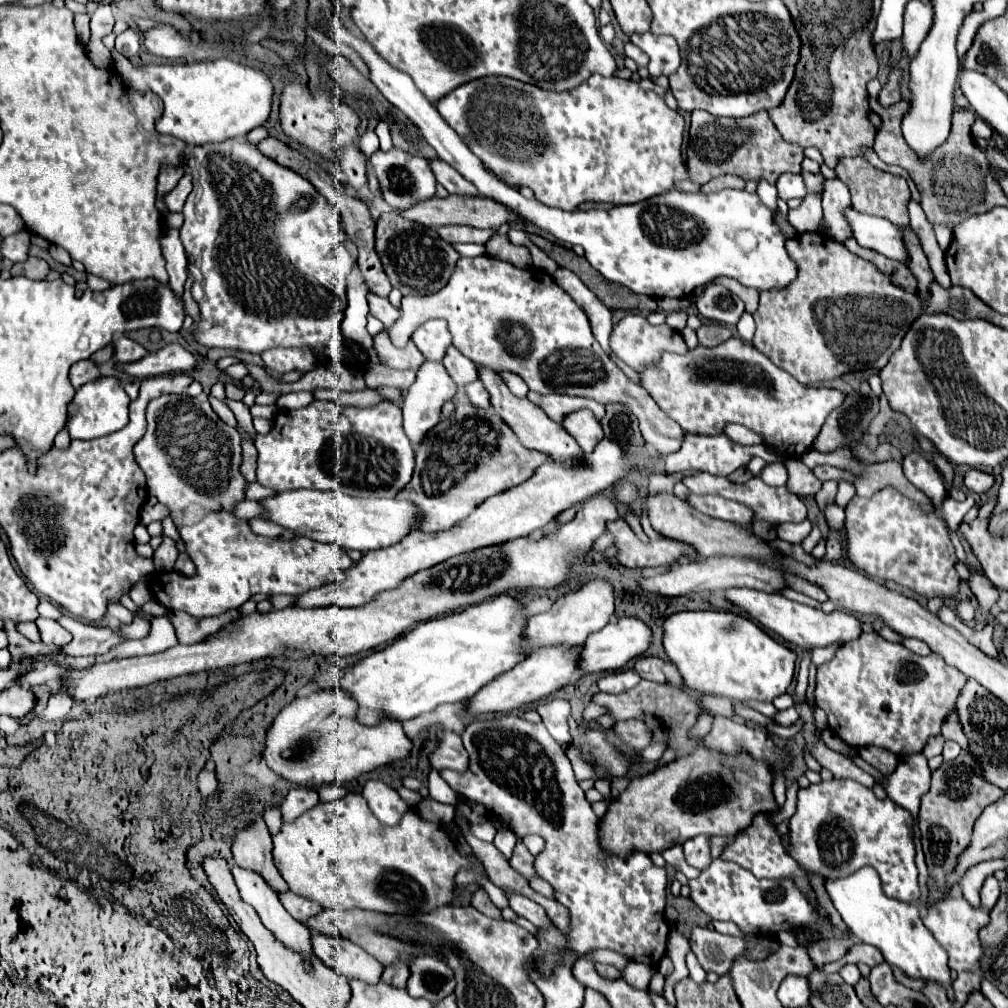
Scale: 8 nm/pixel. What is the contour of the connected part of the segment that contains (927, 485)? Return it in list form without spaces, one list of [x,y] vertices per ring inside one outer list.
[[[916,451],[906,453],[902,459],[902,471],[904,471],[904,477],[912,485],[916,485],[920,491],[924,491],[932,499],[936,509],[942,507],[942,501],[946,497],[944,481],[940,479],[934,465],[928,459],[924,459],[924,455],[920,455]]]

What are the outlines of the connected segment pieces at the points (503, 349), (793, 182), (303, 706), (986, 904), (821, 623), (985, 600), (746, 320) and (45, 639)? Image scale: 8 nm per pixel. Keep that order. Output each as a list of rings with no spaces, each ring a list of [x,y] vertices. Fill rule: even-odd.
[[[490,255],[460,257],[444,289],[424,297],[402,297],[400,309],[402,317],[392,329],[384,329],[398,349],[410,341],[408,337],[422,323],[446,319],[452,343],[478,367],[512,371],[526,381],[530,391],[542,395],[556,391],[562,395],[590,397],[598,403],[622,403],[640,419],[644,439],[660,453],[672,453],[684,441],[686,431],[656,407],[656,401],[644,387],[634,385],[616,363],[606,357],[590,331],[586,313],[576,301],[554,283],[552,275],[536,267],[520,269]],[[518,325],[524,327],[520,331],[530,333],[524,357],[514,337]]]
[[[784,173],[780,175],[780,179],[776,181],[776,189],[778,189],[778,197],[788,201],[792,197],[804,197],[806,195],[806,187],[800,175],[796,173]]]
[[[342,689],[314,691],[312,695],[308,695],[304,699],[296,699],[292,703],[288,703],[278,713],[274,723],[268,727],[268,733],[264,739],[264,749],[260,755],[266,759],[268,767],[276,775],[280,775],[296,785],[302,785],[302,787],[318,787],[324,783],[350,783],[356,777],[360,777],[362,773],[368,773],[392,759],[402,759],[410,753],[412,741],[404,735],[402,725],[398,721],[384,719],[378,727],[364,727],[354,719],[354,713],[356,713],[356,703]]]
[[[990,875],[990,877],[986,877],[986,881],[984,881],[982,889],[980,889],[982,907],[990,911],[990,909],[996,905],[996,899],[998,899],[998,895],[1000,895],[1000,885],[998,885],[996,877],[992,877],[992,875]]]
[[[726,589],[726,599],[730,599],[734,605],[738,605],[742,611],[752,615],[756,621],[760,621],[766,629],[772,629],[780,637],[784,637],[788,643],[800,647],[802,651],[814,651],[816,647],[828,647],[830,643],[846,643],[852,639],[858,639],[862,633],[862,621],[846,611],[832,611],[824,613],[822,609],[814,609],[808,605],[800,605],[796,601],[784,599],[780,595],[770,595],[764,591],[746,591],[746,589]]]
[[[980,567],[970,569],[968,587],[974,593],[974,597],[978,599],[982,611],[990,611],[990,607],[998,599],[998,591],[996,591],[996,587],[992,587],[992,583],[988,583],[988,577],[984,575],[984,571],[980,571]]]
[[[744,311],[744,315],[740,317],[736,329],[738,329],[738,335],[740,335],[744,341],[750,341],[750,339],[752,339],[752,335],[754,335],[754,319],[752,319],[752,315],[750,315],[748,311]]]
[[[36,619],[36,625],[38,625],[38,631],[40,631],[40,637],[42,637],[42,643],[48,643],[48,645],[64,645],[68,643],[72,637],[70,633],[60,627],[54,619]]]

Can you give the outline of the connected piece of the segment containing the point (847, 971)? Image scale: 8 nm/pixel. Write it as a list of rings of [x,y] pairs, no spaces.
[[[844,965],[844,967],[840,969],[840,975],[842,975],[842,979],[844,979],[846,983],[850,983],[850,985],[856,985],[856,983],[860,981],[860,971],[858,971],[856,965]]]

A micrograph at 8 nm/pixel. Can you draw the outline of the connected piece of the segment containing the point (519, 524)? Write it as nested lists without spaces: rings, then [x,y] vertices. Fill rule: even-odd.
[[[602,439],[592,453],[582,453],[582,459],[586,461],[586,465],[578,469],[564,469],[554,461],[546,461],[534,471],[534,475],[528,481],[500,495],[488,497],[480,507],[476,507],[468,515],[468,519],[464,519],[464,523],[458,523],[448,531],[410,531],[400,543],[396,543],[396,547],[388,547],[388,551],[368,551],[342,581],[328,583],[298,595],[294,607],[360,607],[364,603],[370,603],[380,591],[398,587],[404,579],[408,579],[408,575],[414,575],[416,571],[424,571],[428,567],[434,567],[436,563],[442,563],[444,559],[450,559],[466,551],[474,551],[478,547],[504,543],[516,537],[526,537],[532,531],[546,527],[568,507],[578,505],[584,499],[606,491],[614,481],[624,477],[626,467],[630,467],[628,459],[624,459],[622,449],[610,439]]]

